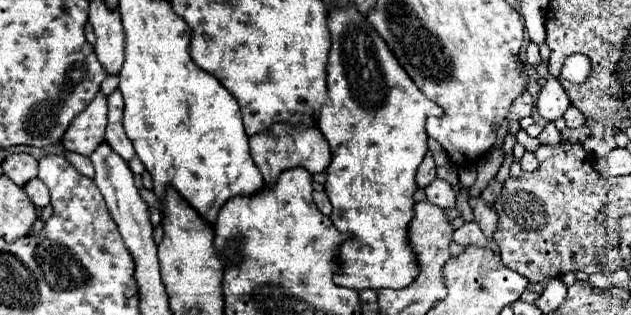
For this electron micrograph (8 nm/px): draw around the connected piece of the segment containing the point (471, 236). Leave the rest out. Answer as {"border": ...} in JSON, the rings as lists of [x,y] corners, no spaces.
{"border":[[[468,222],[468,224],[460,226],[460,228],[454,232],[454,242],[462,244],[462,246],[472,246],[472,244],[474,244],[474,246],[484,246],[484,248],[490,248],[490,250],[498,252],[496,242],[490,240],[490,238],[486,238],[486,236],[482,234],[482,230],[478,228],[476,222]]]}

